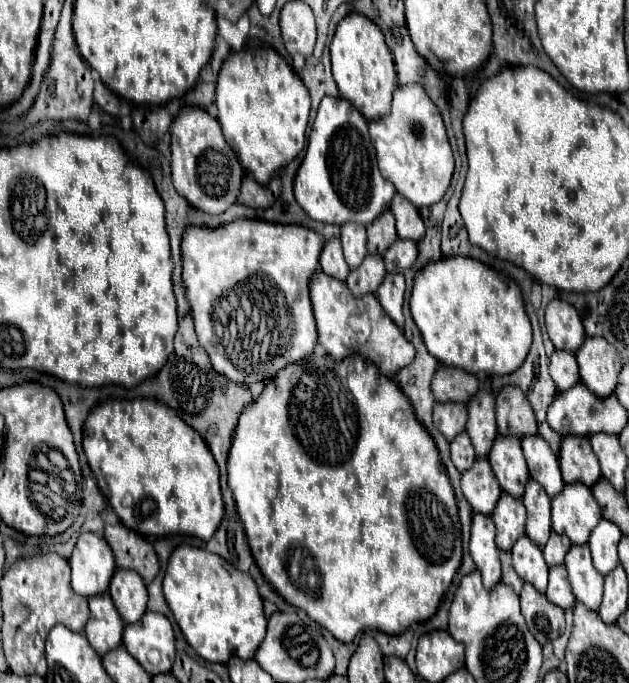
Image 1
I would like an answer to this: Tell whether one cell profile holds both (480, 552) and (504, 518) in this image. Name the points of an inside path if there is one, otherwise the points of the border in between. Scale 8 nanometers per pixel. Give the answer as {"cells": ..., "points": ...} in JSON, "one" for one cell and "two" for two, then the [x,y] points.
{"cells":"two","points":[[492,515],[494,525],[496,526],[495,542],[497,548],[500,551]]}

